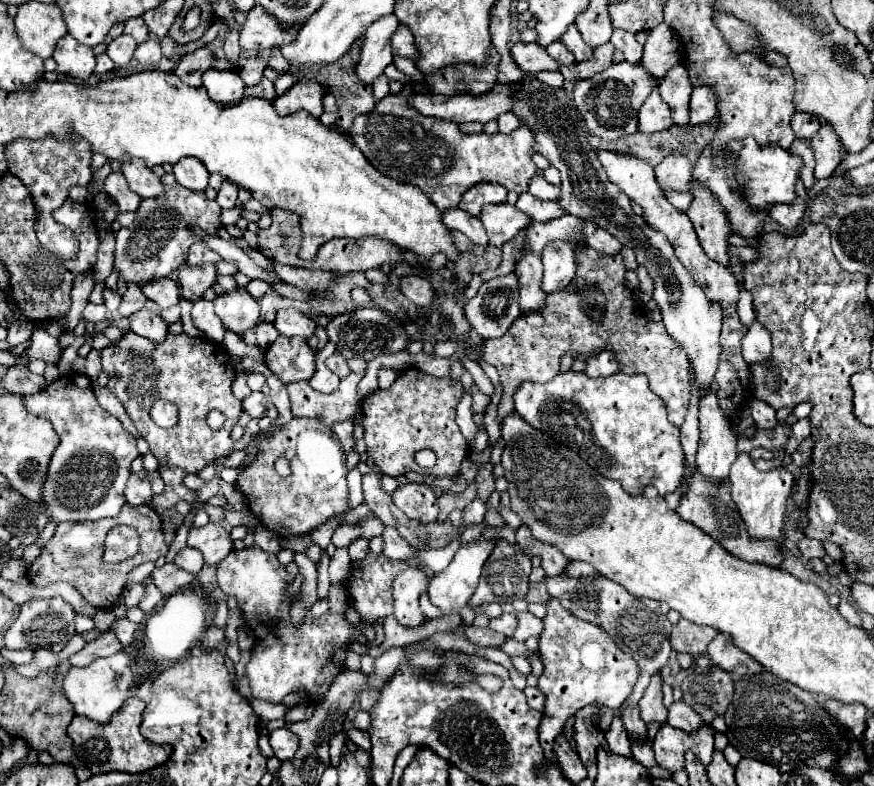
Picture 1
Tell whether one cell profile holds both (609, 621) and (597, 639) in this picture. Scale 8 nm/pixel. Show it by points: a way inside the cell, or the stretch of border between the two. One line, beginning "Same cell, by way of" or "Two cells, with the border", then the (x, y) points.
Two cells, with the border (579, 617), (581, 620), (596, 624), (605, 632), (608, 632), (608, 635), (615, 639), (618, 647), (623, 651)

